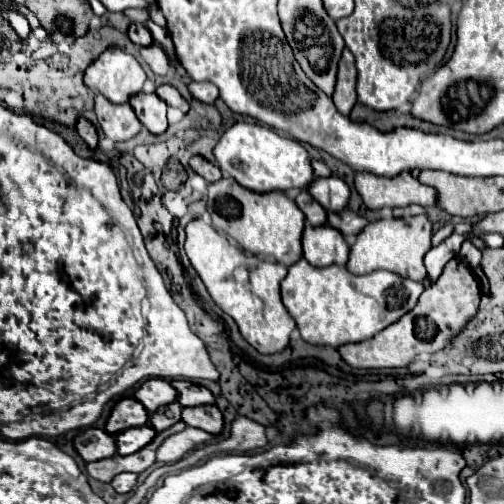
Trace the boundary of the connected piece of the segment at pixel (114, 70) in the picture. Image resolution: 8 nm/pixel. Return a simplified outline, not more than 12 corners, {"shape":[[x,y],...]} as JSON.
{"shape":[[117,47],[85,71],[85,85],[127,103],[143,83],[139,61]]}

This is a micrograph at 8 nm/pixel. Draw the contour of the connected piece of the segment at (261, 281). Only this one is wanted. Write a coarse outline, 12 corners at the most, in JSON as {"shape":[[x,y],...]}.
{"shape":[[203,219],[185,251],[213,301],[265,355],[297,327],[287,267],[231,245]]}

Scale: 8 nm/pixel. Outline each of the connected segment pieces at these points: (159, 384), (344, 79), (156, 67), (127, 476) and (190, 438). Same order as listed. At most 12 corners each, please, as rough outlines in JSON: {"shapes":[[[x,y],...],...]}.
{"shapes":[[[147,379],[133,397],[153,413],[175,401],[165,379]],[[345,47],[333,93],[339,113],[357,103],[355,57]],[[141,47],[141,57],[157,75],[167,75],[169,63],[161,47]],[[119,473],[111,487],[129,493],[137,483],[135,473]],[[195,427],[167,437],[157,449],[159,463],[175,463],[211,439]]]}

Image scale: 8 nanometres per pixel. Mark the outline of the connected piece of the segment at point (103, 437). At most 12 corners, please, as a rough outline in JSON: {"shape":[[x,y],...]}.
{"shape":[[83,429],[75,451],[87,463],[113,457],[115,439],[105,429]]}

